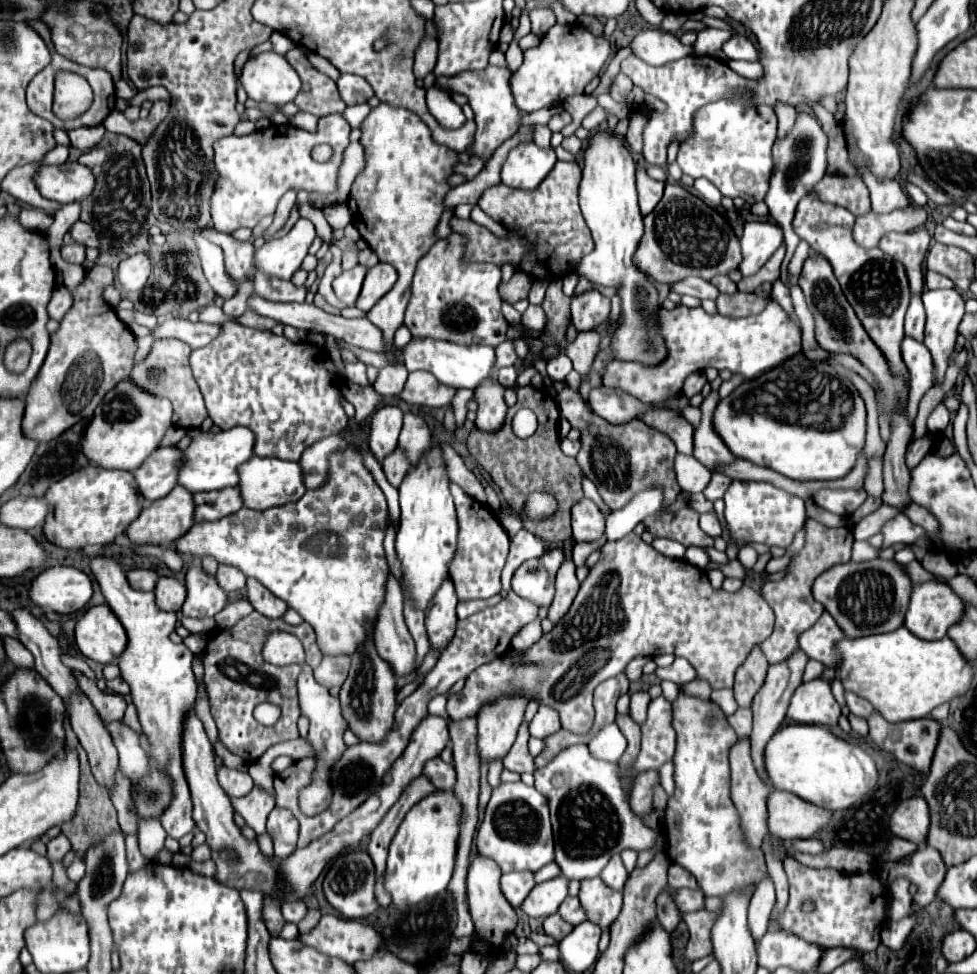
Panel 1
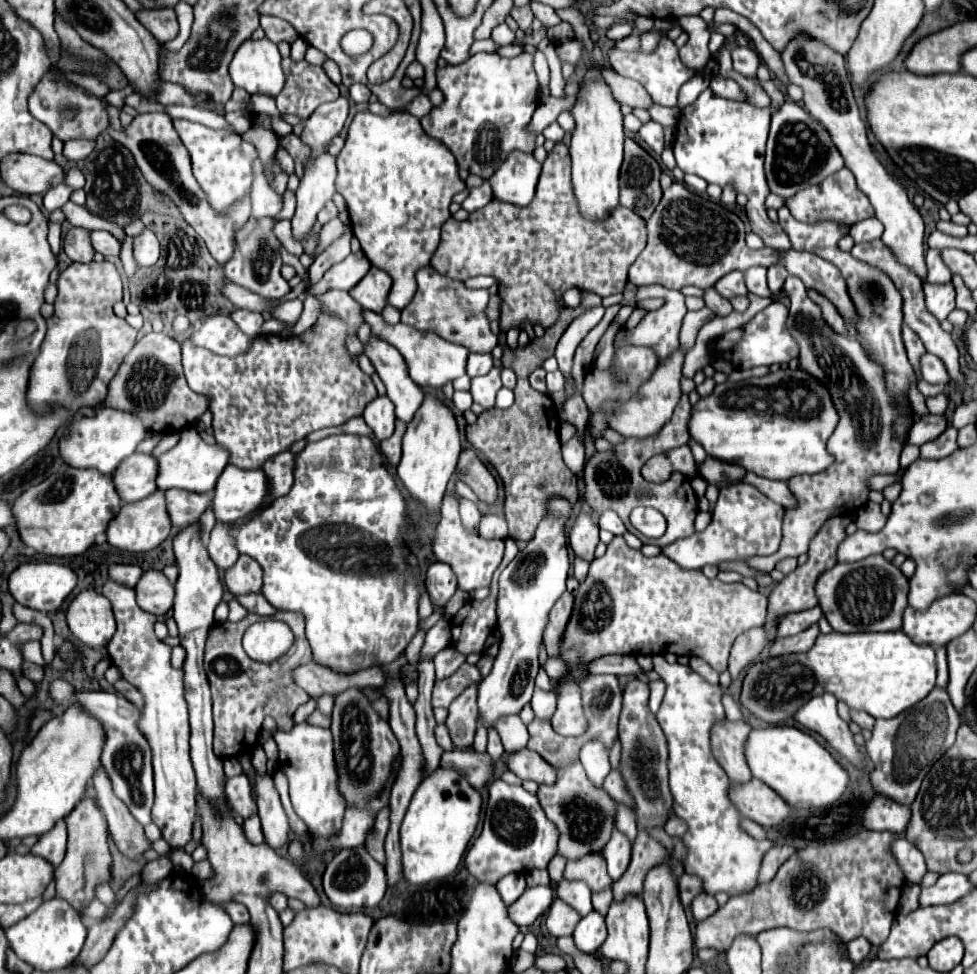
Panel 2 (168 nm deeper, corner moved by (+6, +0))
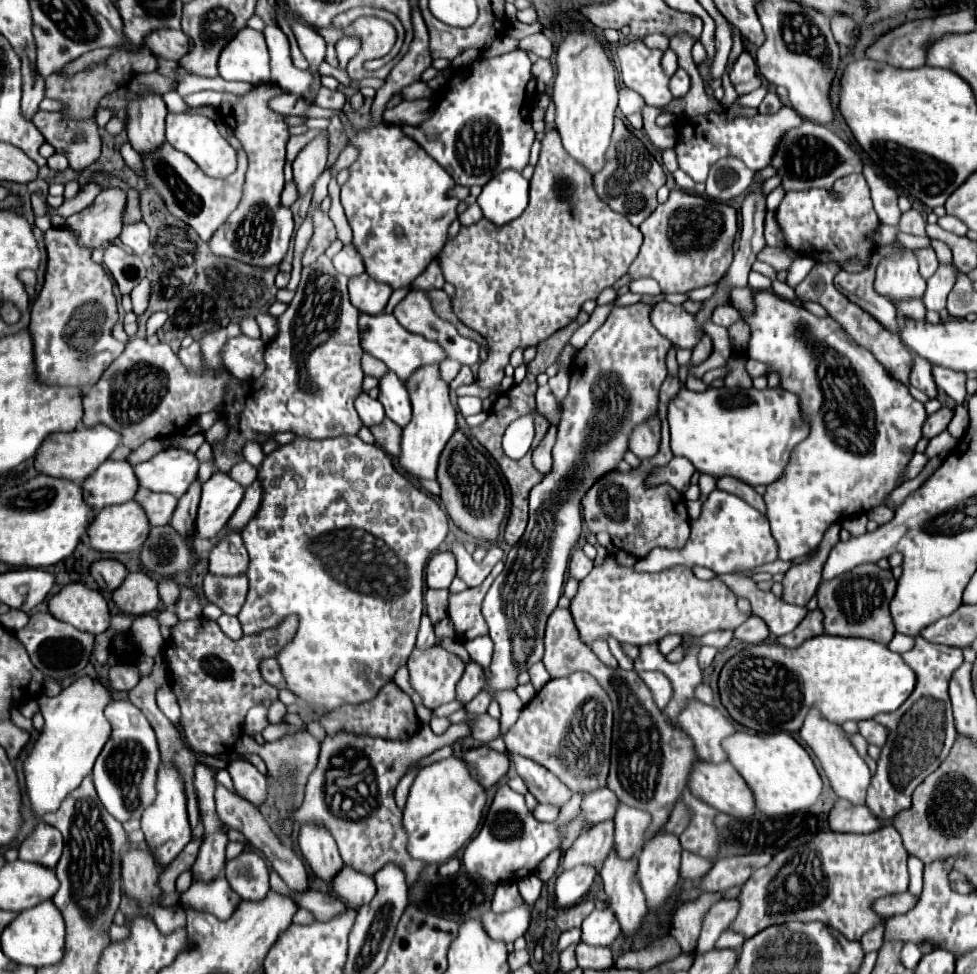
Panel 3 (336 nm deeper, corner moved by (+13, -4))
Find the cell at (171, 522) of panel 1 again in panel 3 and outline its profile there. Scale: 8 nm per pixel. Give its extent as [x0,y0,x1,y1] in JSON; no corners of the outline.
[88,501,148,553]

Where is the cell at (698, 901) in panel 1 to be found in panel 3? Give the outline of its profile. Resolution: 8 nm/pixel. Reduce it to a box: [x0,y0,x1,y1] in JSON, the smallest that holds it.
[694,899,738,955]

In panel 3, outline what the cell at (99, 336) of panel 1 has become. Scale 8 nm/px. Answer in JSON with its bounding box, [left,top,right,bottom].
[30,227,124,385]

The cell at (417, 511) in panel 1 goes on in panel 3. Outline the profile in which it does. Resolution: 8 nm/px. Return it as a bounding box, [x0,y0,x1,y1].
[400,367,456,479]

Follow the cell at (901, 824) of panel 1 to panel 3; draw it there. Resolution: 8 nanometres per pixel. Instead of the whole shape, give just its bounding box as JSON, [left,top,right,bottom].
[828,799,882,833]

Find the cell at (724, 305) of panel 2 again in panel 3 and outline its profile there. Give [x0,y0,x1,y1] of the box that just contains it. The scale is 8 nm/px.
[722,305,740,327]

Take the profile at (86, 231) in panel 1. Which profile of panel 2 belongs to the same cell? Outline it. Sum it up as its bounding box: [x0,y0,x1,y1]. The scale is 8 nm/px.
[89,231,121,257]

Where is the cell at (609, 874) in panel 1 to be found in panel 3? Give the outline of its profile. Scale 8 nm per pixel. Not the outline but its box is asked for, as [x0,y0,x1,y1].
[614,803,650,859]

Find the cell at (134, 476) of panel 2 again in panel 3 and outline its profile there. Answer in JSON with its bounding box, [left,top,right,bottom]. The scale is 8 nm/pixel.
[82,461,138,509]

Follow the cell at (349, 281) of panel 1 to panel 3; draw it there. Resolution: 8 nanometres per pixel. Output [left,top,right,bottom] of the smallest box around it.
[332,245,364,277]

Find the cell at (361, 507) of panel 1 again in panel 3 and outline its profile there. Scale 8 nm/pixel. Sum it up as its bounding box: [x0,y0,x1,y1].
[238,435,448,715]

